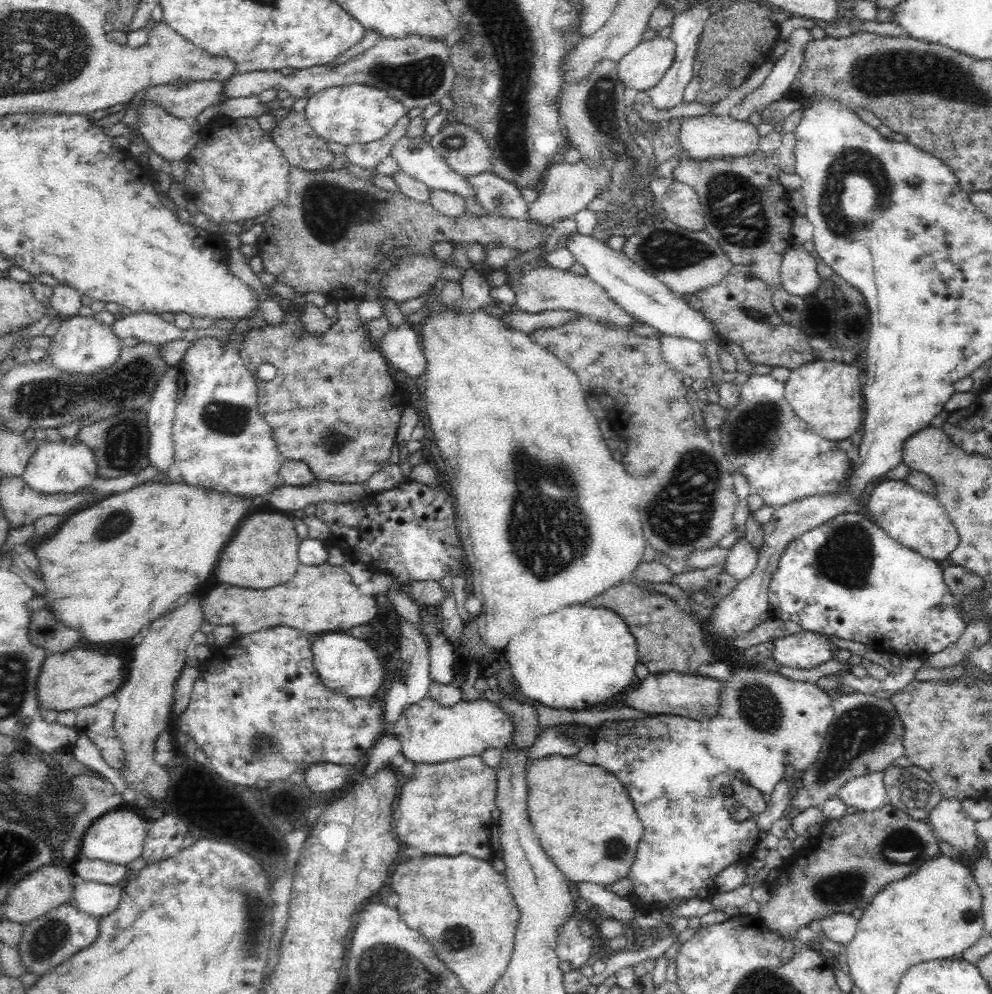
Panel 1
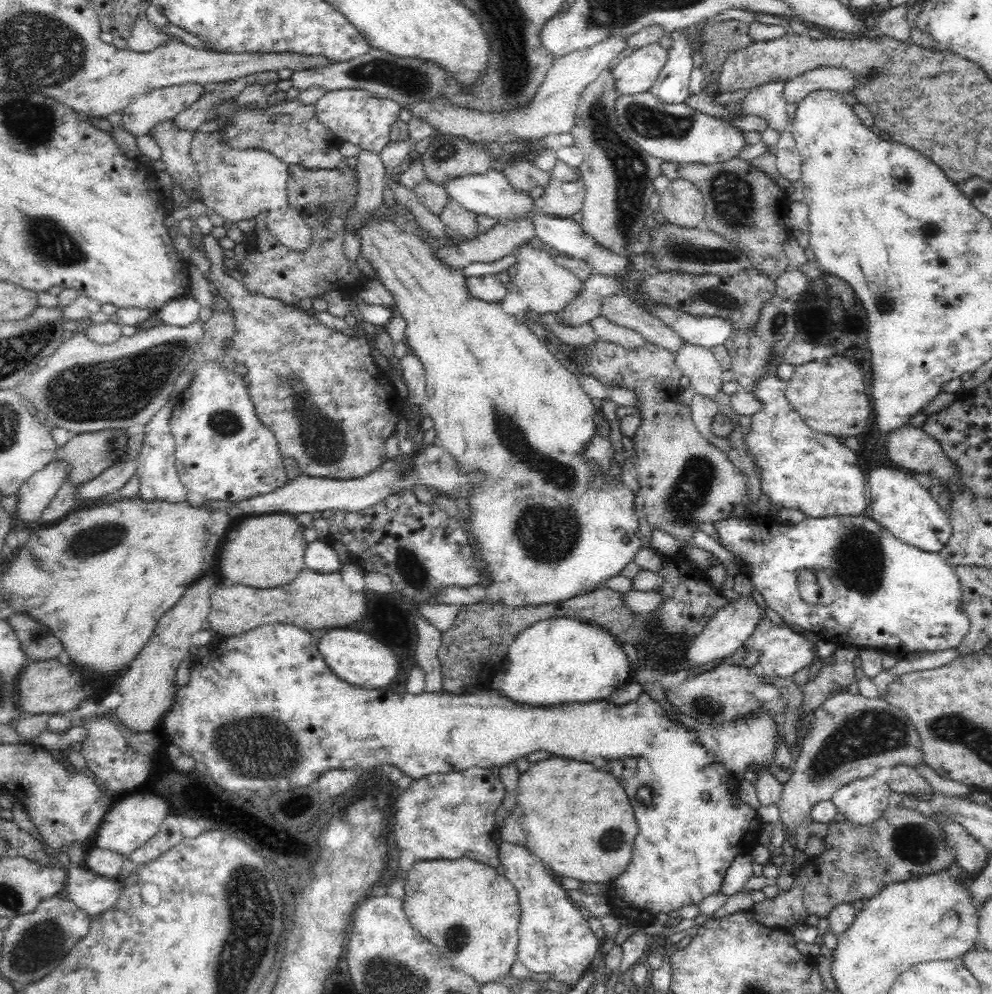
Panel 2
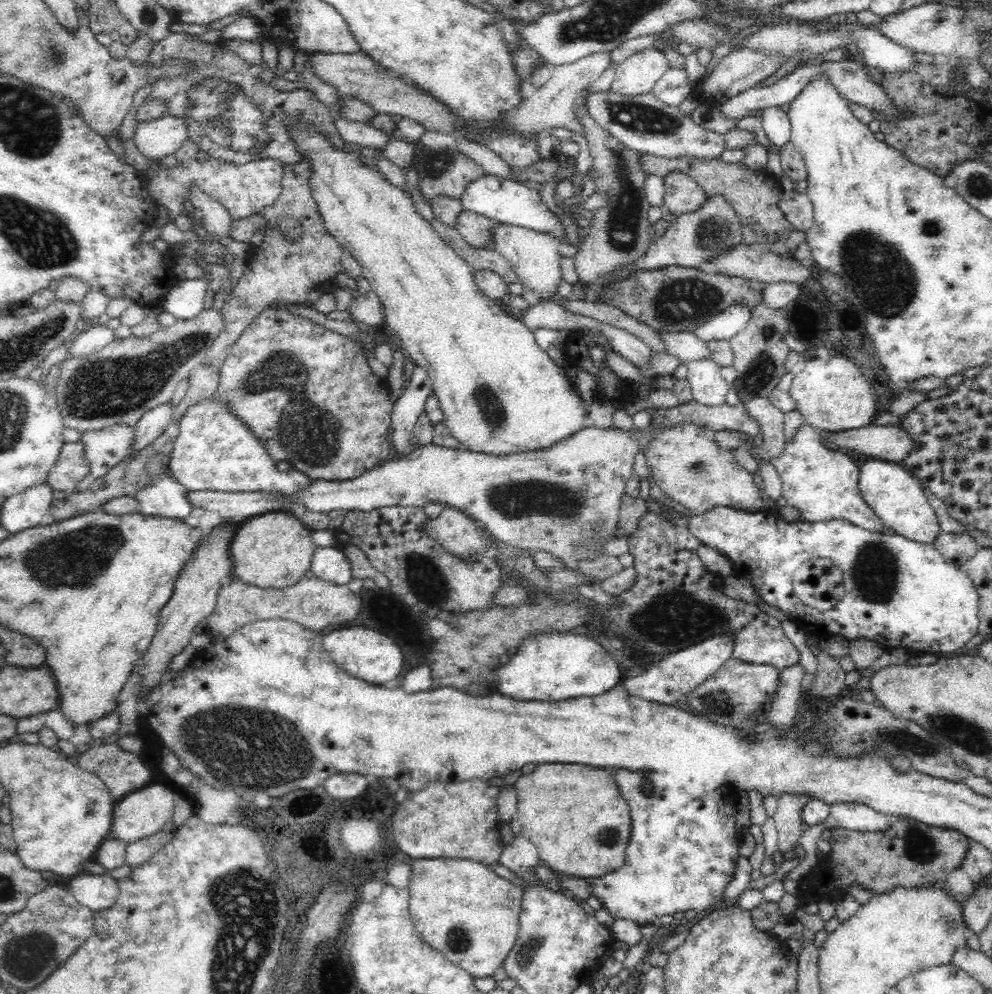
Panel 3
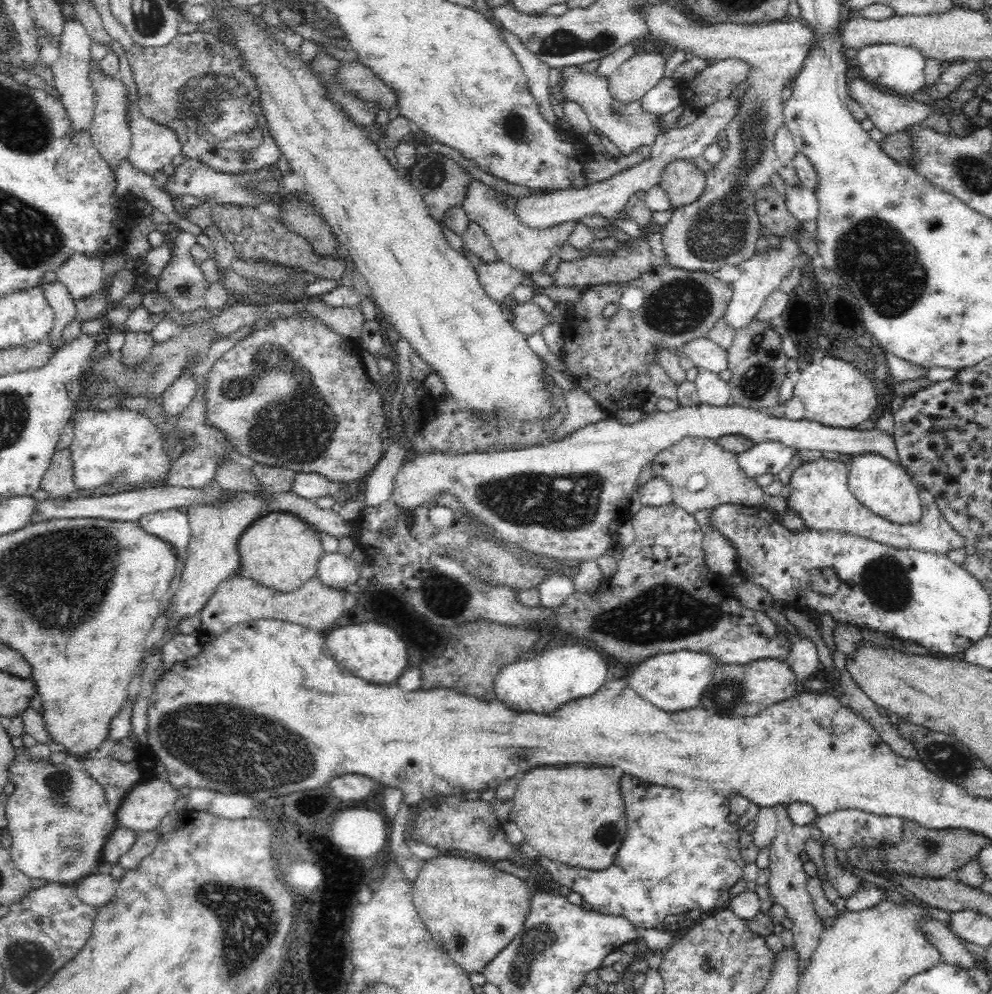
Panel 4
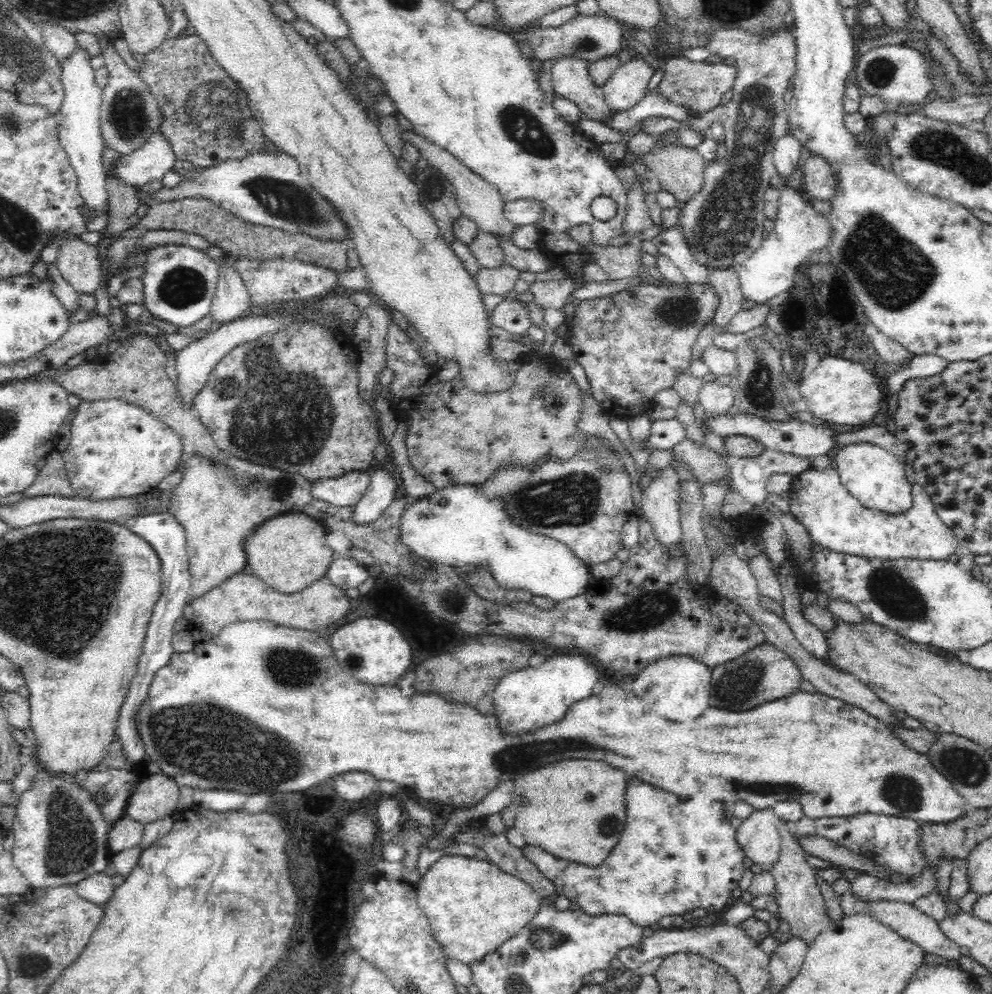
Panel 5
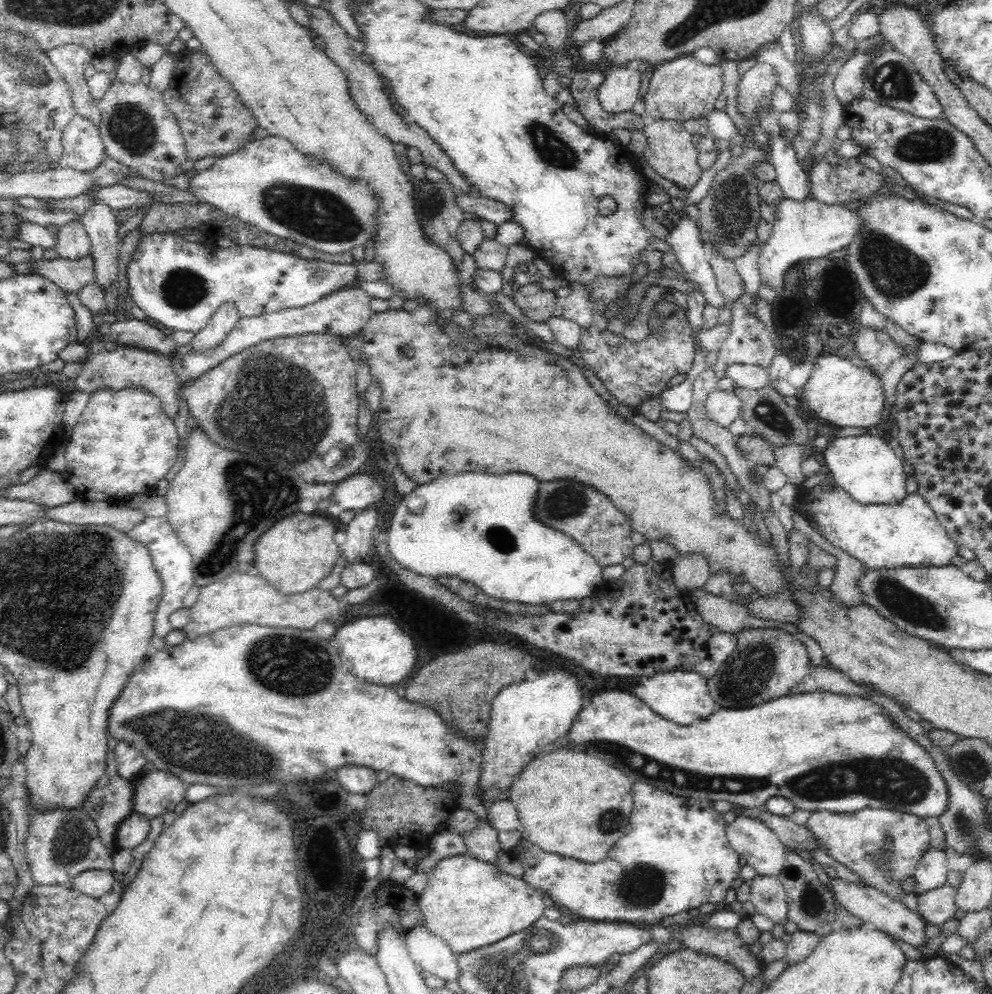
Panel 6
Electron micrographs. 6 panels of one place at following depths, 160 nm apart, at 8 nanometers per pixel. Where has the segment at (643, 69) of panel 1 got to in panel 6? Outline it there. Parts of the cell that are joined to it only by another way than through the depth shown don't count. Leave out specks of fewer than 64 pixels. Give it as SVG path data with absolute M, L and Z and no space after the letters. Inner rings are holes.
M627 66L610 72L598 86L598 102L602 110L612 114L629 114L638 100L640 92L640 70L630 70Z

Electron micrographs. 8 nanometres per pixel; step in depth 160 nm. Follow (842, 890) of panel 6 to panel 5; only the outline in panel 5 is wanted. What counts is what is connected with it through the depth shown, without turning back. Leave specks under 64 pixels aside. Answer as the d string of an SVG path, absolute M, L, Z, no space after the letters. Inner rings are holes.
M852 890L840 894L838 897L844 915L856 916L856 914L868 914L878 920L883 926L892 929L893 932L896 932L902 938L918 945L923 952L934 954L948 961L958 961L961 958L960 947L944 936L939 930L939 922L920 912L912 903L890 900L864 902L858 899L856 894L852 893Z

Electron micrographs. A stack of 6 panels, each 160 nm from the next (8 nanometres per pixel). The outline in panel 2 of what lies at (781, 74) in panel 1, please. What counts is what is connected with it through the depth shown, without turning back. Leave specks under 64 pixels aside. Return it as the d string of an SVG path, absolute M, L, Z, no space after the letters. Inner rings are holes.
M774 81L751 89L749 94L741 102L747 115L756 115L766 120L766 126L774 129L780 134L782 131L790 130L791 119L786 113L786 101L784 100L784 81Z

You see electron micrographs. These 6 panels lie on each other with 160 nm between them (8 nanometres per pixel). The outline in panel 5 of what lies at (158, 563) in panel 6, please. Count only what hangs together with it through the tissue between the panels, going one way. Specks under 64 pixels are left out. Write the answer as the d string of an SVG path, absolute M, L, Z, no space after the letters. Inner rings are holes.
M163 508L155 511L147 511L146 515L128 517L125 527L130 529L132 533L142 537L145 542L150 544L154 553L160 559L160 578L162 581L162 592L153 608L152 616L147 626L146 638L143 644L143 653L140 655L137 666L136 676L131 680L130 687L124 699L122 708L119 712L118 726L115 728L115 738L121 744L122 753L125 756L128 767L136 768L140 762L147 761L144 743L138 737L136 731L136 710L140 708L140 704L144 704L147 698L148 686L156 674L158 668L162 668L170 656L172 656L173 646L171 640L176 633L173 629L176 620L183 615L184 604L187 602L189 588L191 587L191 578L189 575L189 558L186 554L186 537L184 536L184 528L178 524L176 518L170 515Z

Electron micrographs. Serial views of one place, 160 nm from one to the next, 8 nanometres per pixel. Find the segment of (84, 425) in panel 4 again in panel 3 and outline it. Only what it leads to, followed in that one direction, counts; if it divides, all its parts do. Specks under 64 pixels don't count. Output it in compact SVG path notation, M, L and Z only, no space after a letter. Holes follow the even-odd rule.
M122 423L111 425L99 430L80 432L80 442L84 446L84 457L90 465L90 473L75 490L88 490L98 478L105 476L108 471L124 458L134 456L134 436L136 425L130 427Z

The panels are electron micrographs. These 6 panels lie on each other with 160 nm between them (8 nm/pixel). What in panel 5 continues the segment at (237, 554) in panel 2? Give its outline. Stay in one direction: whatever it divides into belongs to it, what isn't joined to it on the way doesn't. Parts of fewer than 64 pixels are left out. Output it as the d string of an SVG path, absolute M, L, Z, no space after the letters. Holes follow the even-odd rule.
M300 510L268 520L246 540L244 547L252 574L282 594L300 592L320 580L334 560L324 527Z

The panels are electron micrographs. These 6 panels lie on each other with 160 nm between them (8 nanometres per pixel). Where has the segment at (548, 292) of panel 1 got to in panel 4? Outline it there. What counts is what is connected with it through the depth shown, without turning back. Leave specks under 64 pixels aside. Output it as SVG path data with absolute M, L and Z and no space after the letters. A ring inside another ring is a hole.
M472 178L466 186L466 196L461 204L467 218L479 224L490 239L490 244L496 249L500 260L507 262L518 270L524 270L531 275L543 272L542 262L550 258L552 253L559 251L561 245L575 228L575 221L568 221L547 229L530 228L520 223L509 205L503 202L502 195L490 185ZM707 336L691 340L680 352L688 356L698 369L708 370L718 375L728 368L727 351Z

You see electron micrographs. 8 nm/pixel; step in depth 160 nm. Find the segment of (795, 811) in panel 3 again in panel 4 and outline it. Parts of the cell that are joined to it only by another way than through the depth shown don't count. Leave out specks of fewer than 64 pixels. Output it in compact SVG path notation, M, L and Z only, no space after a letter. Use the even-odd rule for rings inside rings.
M776 804L774 810L777 816L777 835L772 841L769 849L769 864L767 866L770 871L769 881L766 886L770 890L773 903L780 905L786 909L787 918L792 921L793 948L796 948L798 957L800 957L800 969L810 961L812 954L822 932L825 930L823 919L817 915L810 893L807 890L807 880L809 876L804 871L804 862L800 859L800 852L804 849L804 842L794 834L792 829L792 819L786 813L786 805Z

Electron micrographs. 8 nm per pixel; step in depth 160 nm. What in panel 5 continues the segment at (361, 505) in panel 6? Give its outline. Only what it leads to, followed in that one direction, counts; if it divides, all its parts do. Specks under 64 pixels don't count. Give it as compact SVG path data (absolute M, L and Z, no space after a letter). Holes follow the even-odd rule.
M351 471L332 480L318 480L313 484L312 496L330 506L354 506L370 485L370 471Z

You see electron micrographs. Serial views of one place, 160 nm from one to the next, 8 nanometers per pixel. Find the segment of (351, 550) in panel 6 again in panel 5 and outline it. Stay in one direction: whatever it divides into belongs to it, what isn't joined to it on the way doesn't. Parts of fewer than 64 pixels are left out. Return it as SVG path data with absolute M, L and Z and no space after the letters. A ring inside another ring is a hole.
M387 461L370 471L370 485L362 498L354 505L351 520L354 525L364 526L378 520L378 517L388 508L394 500L396 480L394 480L393 467Z

